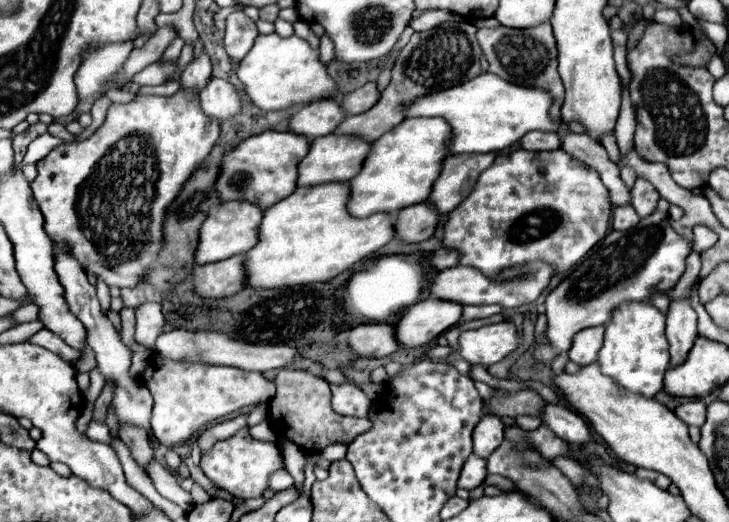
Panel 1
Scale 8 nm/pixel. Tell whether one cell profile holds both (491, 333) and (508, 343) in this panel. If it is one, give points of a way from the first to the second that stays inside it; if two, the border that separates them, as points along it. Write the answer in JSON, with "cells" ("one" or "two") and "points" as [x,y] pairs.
{"cells":"one","points":[[499,342]]}

